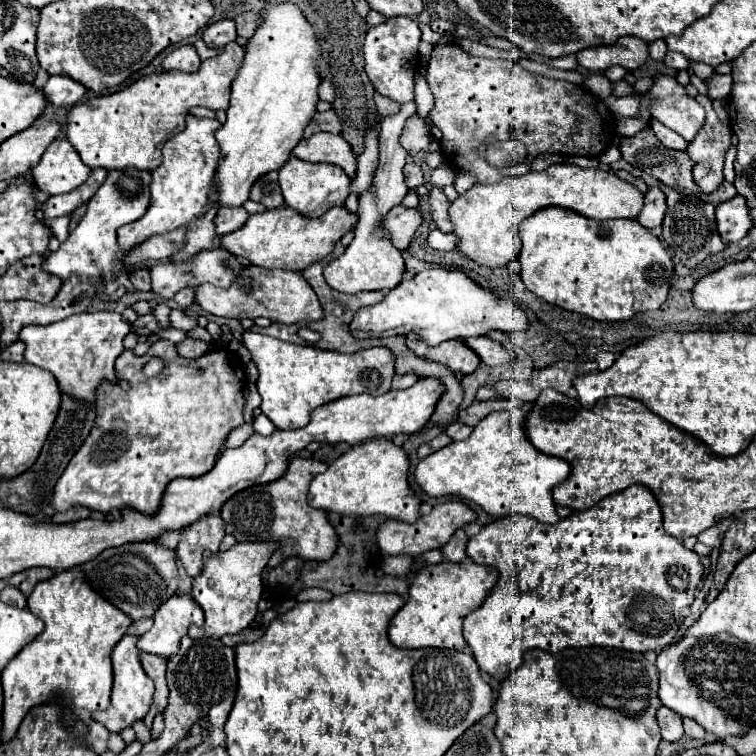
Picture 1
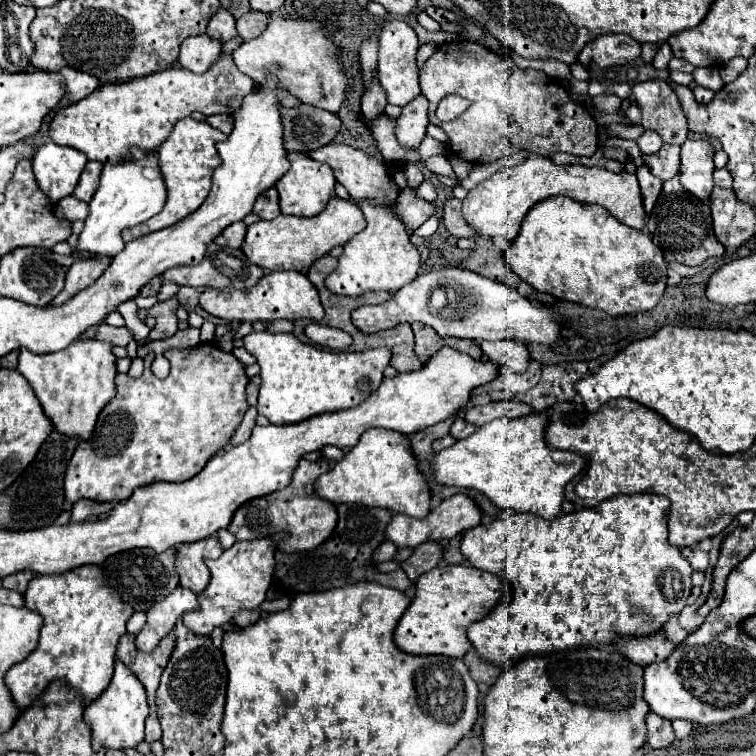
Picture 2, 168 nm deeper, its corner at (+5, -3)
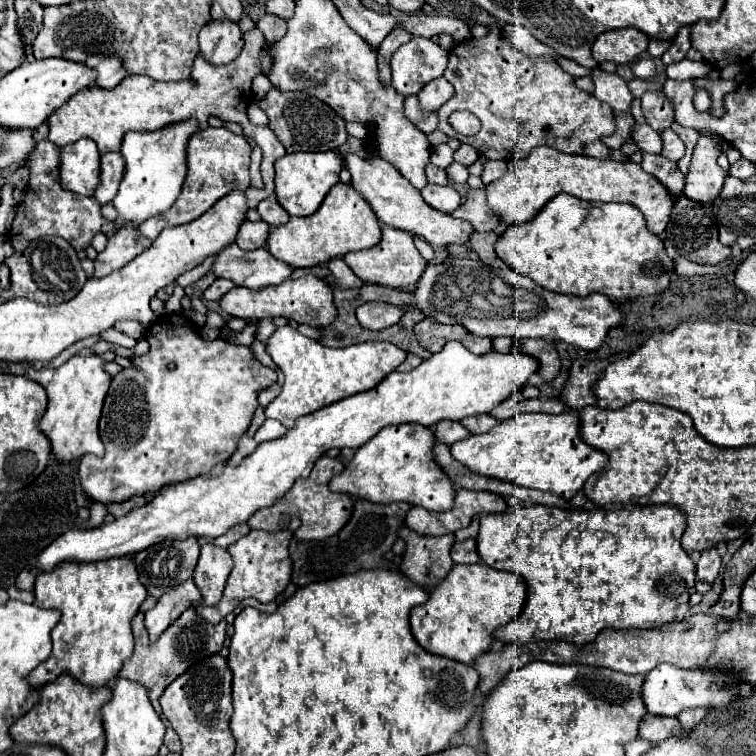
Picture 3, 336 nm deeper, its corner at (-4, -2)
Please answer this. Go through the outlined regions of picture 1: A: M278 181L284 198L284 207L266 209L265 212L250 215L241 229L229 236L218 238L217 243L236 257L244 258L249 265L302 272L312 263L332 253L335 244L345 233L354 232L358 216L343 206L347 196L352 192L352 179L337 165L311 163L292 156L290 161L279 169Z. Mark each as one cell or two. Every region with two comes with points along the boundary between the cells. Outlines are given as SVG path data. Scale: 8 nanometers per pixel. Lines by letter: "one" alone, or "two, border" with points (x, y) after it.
A: two, border (284, 206), (286, 205), (298, 213), (311, 218), (319, 216), (335, 205), (342, 206)

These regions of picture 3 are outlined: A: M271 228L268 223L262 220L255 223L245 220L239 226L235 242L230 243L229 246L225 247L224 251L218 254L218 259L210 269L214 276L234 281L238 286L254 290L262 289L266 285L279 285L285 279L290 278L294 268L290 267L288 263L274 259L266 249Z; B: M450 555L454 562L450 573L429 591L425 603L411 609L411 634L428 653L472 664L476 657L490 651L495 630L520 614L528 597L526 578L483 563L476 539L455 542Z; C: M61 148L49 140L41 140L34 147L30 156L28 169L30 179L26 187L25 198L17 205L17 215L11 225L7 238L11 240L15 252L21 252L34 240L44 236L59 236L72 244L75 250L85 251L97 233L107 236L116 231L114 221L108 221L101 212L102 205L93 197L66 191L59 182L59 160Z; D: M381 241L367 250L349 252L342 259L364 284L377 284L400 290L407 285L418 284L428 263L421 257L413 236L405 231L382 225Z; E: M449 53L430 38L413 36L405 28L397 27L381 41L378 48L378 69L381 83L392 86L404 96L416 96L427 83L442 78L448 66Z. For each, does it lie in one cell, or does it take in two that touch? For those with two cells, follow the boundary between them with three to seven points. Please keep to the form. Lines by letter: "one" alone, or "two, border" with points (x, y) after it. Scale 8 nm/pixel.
A: two, border (234, 243), (245, 250), (252, 250), (261, 246), (265, 248)
B: two, border (481, 562), (467, 563), (454, 564)
C: one
D: one
E: two, border (414, 36), (404, 42), (390, 56), (391, 85)

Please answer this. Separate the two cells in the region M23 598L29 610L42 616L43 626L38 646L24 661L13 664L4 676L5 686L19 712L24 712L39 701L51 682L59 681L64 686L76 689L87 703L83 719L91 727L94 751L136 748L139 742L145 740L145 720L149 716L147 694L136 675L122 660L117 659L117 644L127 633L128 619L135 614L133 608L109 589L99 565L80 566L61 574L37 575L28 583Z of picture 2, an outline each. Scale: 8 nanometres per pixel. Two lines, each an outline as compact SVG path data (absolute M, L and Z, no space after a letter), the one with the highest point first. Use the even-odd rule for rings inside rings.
M99 565L80 566L61 574L37 575L28 583L23 598L29 610L42 616L43 626L40 629L38 646L24 661L13 664L4 676L5 686L19 712L24 712L39 701L48 685L55 681L76 689L85 703L97 700L113 678L117 644L122 635L127 633L128 619L135 614L133 608L109 589Z
M115 659L115 669L110 685L97 700L87 703L83 712L85 723L91 727L94 751L136 748L139 742L145 740L145 720L149 716L148 709L144 686L122 660Z

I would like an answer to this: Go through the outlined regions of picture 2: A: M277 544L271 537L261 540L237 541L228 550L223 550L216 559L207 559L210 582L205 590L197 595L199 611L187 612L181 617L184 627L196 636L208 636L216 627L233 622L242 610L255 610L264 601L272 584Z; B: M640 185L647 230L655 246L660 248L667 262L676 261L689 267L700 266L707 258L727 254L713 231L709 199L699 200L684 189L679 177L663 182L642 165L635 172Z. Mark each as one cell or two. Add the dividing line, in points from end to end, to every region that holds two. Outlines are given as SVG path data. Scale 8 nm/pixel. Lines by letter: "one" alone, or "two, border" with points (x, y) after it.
A: one
B: two, border (663, 182), (656, 199), (648, 216)

